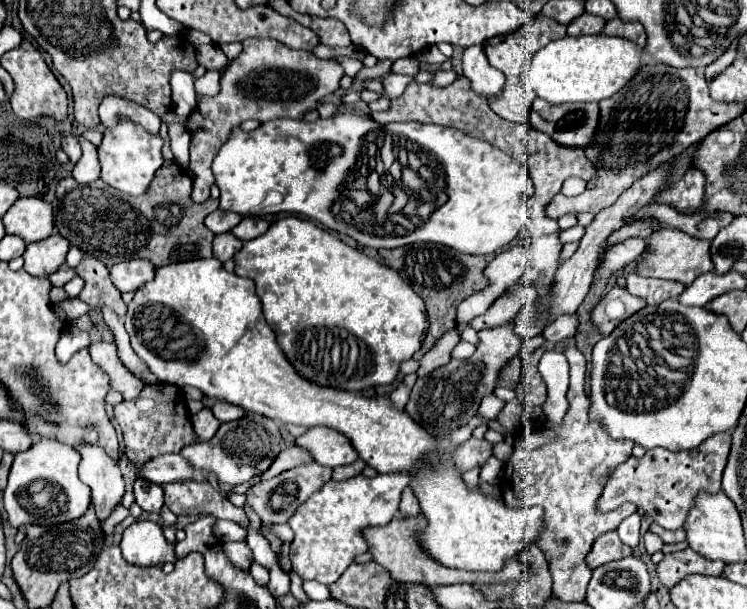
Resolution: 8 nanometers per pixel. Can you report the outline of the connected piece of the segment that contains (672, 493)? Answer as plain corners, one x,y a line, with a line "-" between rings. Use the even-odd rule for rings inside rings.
730,433
712,435
706,439
700,447
692,451
666,451
666,449
648,449
642,459
630,457
622,465
618,465
612,475
608,477
608,483
596,503
596,509
612,511
620,507
622,503
630,501
638,509
644,509
646,515
650,515
658,525
664,529
680,529
694,507
694,501
698,493
720,493
722,487
722,471
726,467
730,451

